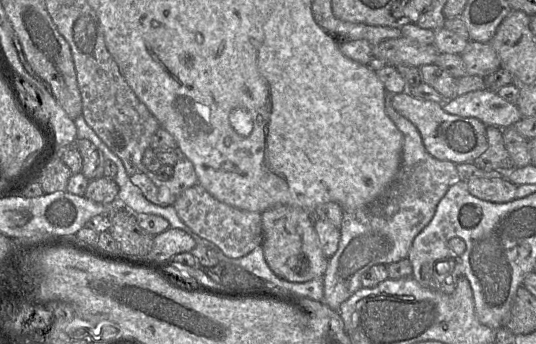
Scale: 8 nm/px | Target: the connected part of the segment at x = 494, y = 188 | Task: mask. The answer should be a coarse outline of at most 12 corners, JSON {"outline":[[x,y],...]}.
{"outline":[[474,178],[468,191],[481,200],[516,199],[517,185],[506,178]]}

